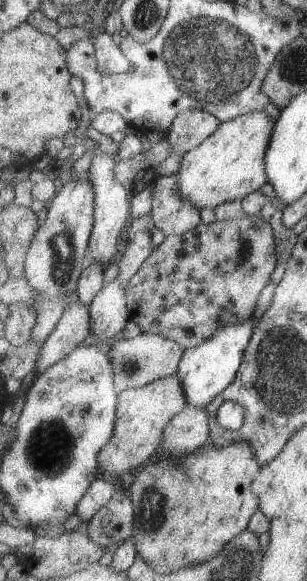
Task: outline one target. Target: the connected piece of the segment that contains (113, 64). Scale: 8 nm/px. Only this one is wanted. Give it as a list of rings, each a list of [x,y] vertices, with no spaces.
[[[109,32],[97,34],[93,40],[95,46],[95,58],[98,69],[105,75],[128,73],[134,69],[132,62],[125,56],[120,45],[113,42],[113,36]]]

